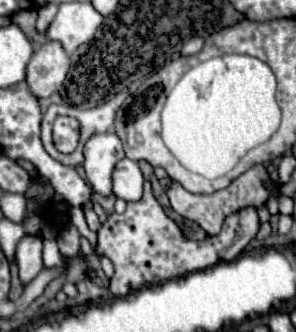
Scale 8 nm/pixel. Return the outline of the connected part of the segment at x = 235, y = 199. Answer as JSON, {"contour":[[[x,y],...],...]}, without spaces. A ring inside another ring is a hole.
{"contour":[[[256,164],[250,170],[246,170],[244,174],[240,174],[236,180],[232,180],[232,184],[228,188],[218,190],[214,194],[192,194],[192,192],[184,190],[174,180],[168,184],[166,194],[168,194],[170,206],[172,206],[174,212],[178,212],[180,216],[184,216],[188,220],[194,220],[208,236],[216,236],[228,214],[232,214],[236,210],[242,210],[242,208],[248,208],[248,206],[262,206],[268,200],[270,192],[264,188],[264,180],[268,180],[268,174],[266,174],[262,164]]]}

